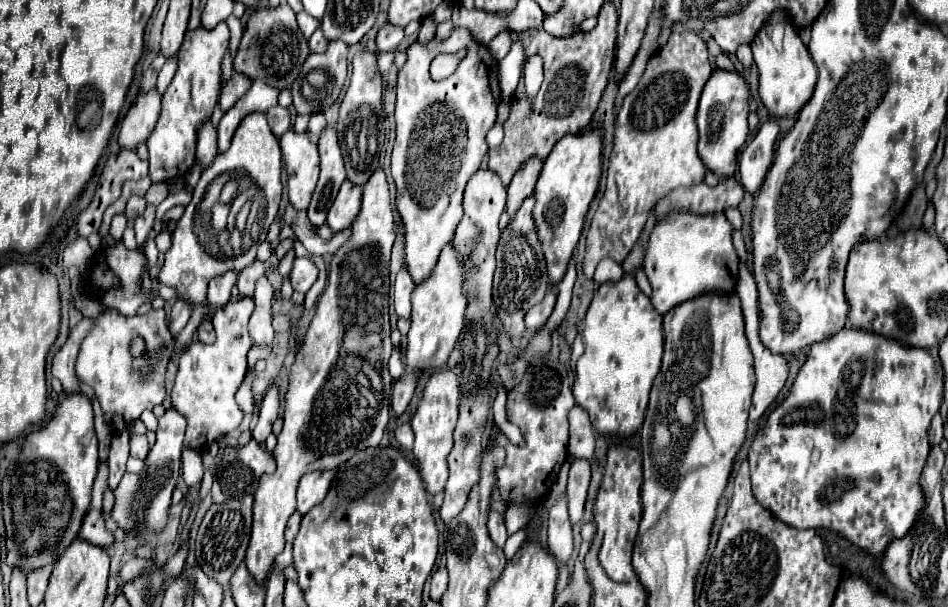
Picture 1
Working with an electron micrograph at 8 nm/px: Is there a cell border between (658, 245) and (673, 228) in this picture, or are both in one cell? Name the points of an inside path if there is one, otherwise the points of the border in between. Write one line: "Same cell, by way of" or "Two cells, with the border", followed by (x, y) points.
Same cell, by way of (667, 238)

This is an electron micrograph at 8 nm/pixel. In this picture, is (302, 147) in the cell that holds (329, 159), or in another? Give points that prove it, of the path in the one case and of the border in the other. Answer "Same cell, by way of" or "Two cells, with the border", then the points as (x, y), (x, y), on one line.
Two cells, with the border (307, 211), (319, 178), (319, 152), (317, 144)

